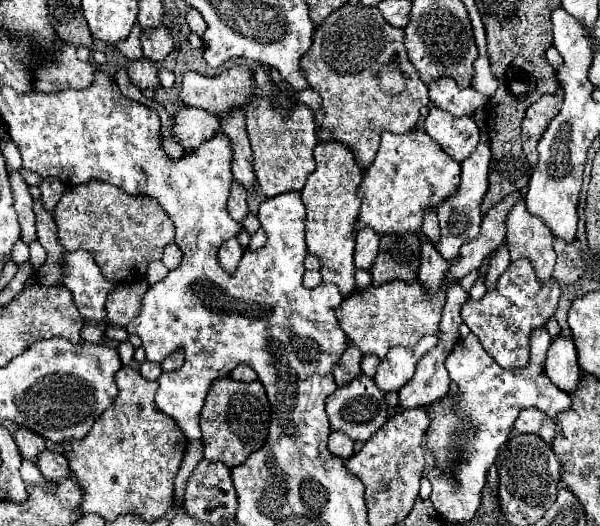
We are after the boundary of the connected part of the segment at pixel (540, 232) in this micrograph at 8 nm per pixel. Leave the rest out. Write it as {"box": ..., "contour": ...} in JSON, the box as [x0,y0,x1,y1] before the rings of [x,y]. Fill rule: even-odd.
{"box":[506,198,556,284],"contour":[[[520,198],[518,204],[510,210],[506,218],[506,230],[510,260],[526,258],[534,266],[534,272],[542,284],[550,280],[556,260],[556,254],[552,250],[554,236],[540,218],[526,212],[524,198]]]}

